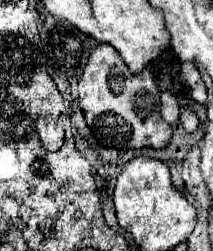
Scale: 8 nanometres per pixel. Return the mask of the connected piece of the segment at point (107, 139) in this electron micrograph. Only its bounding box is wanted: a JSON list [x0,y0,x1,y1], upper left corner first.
[79,44,171,148]

